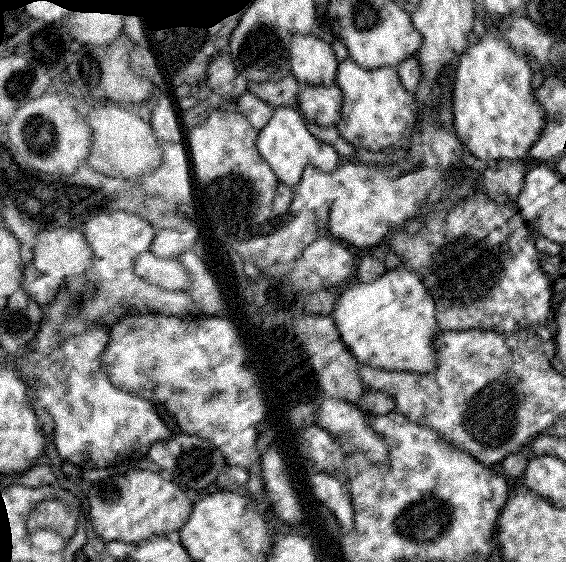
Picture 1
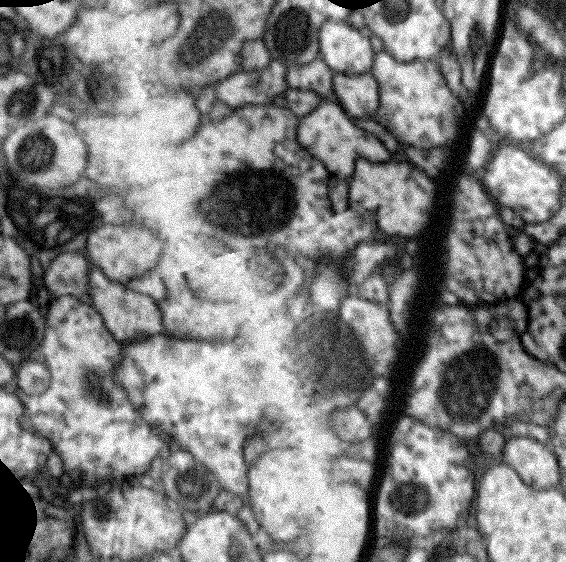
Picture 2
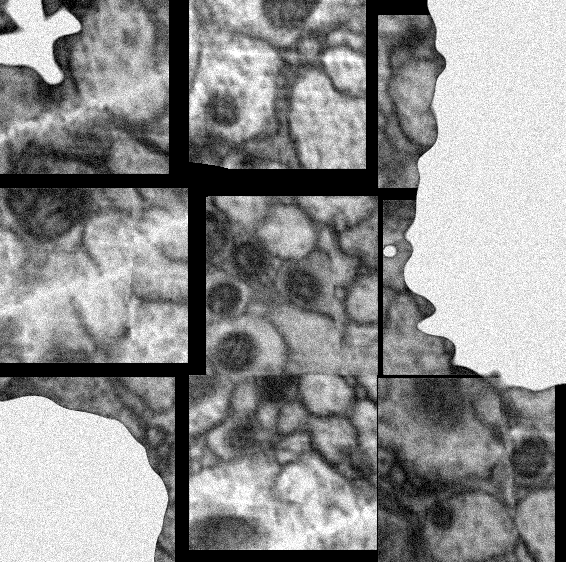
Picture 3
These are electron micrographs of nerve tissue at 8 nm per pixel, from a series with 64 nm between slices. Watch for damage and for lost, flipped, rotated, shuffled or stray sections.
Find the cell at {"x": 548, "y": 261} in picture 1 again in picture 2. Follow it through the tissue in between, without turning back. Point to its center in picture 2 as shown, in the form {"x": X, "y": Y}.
{"x": 524, "y": 243}

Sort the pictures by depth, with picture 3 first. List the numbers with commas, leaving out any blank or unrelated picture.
3, 2, 1

